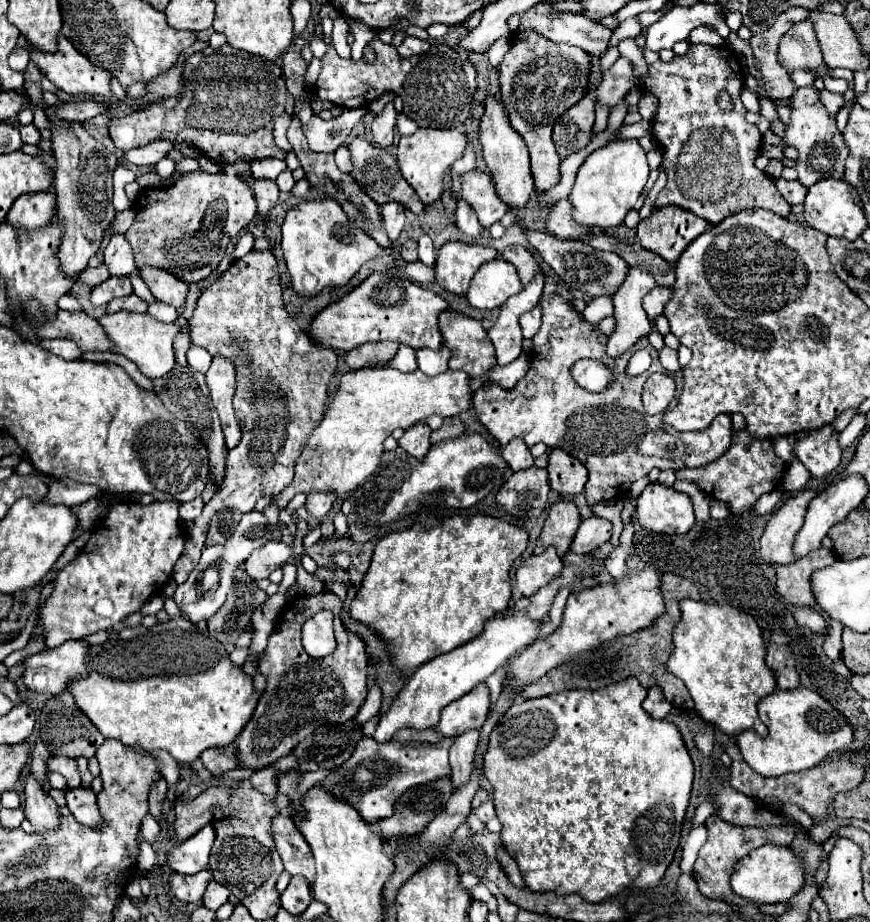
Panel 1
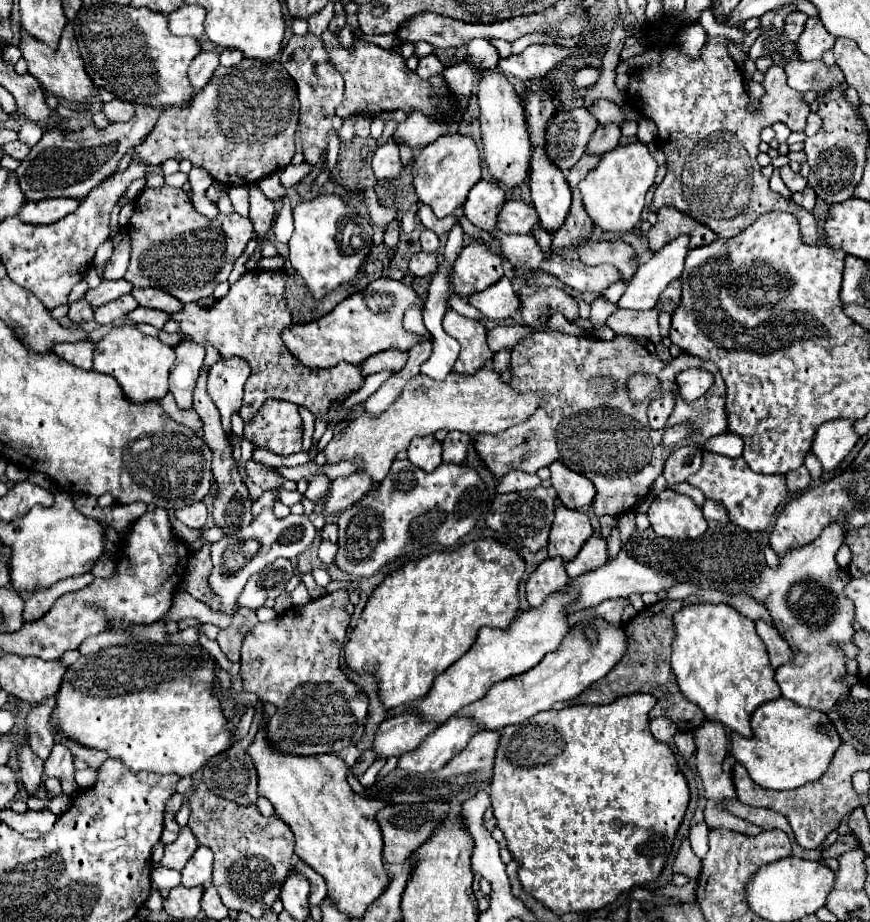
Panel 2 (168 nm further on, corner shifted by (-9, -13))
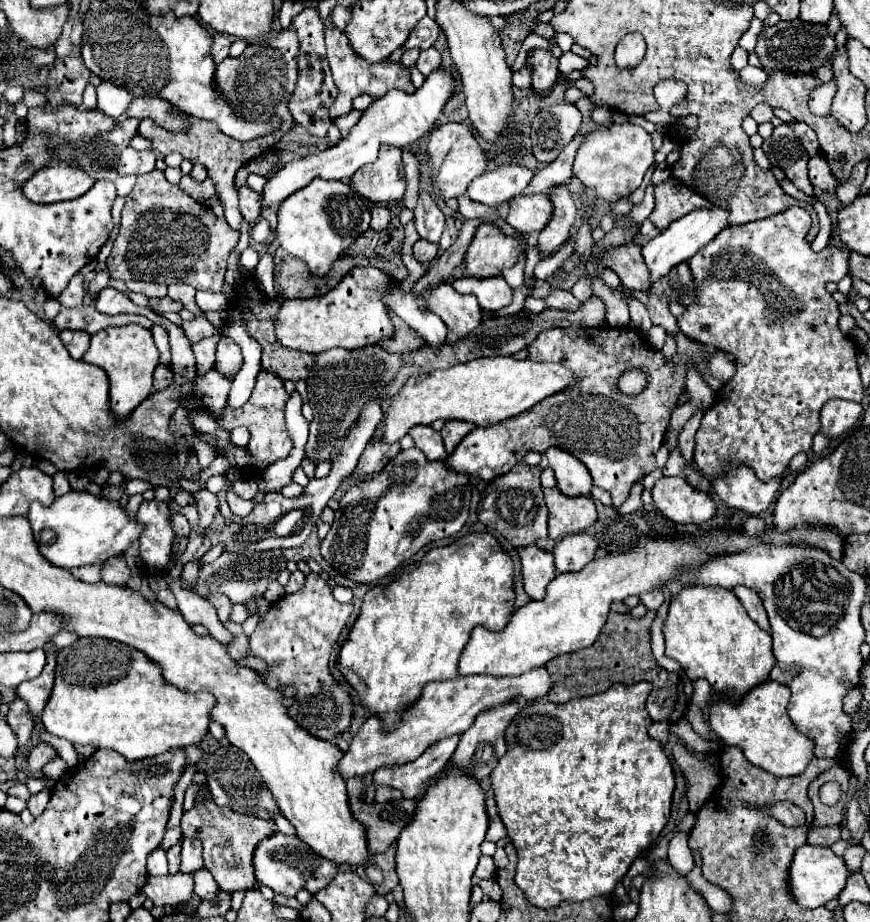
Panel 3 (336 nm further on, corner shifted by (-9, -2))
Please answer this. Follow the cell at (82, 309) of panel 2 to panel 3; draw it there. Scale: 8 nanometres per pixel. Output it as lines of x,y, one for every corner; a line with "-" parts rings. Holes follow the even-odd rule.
77,307
77,309
61,309
59,315
55,317
55,327
59,331
63,329
75,329
75,331
85,331
89,335
103,331
107,327
122,326
129,323
138,323
147,329
151,329
151,321
145,316
138,314
103,315
95,311
95,307

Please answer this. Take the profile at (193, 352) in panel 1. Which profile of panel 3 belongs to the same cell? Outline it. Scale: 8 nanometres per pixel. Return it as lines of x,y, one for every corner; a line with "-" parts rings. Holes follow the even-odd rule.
199,315
193,321
183,321
183,331
191,343
197,343
197,341
209,337
211,333
215,333
215,327
211,327
211,323
207,323
207,319
203,315

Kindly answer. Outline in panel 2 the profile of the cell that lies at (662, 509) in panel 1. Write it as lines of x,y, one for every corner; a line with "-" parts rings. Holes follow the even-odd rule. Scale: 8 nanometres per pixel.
669,488
651,502
647,516
655,534
671,540
699,538
707,530
707,520
695,502

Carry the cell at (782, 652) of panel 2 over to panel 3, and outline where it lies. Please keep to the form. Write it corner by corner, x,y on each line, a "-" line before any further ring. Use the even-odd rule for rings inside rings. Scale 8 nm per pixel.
741,585
733,587
733,593
739,597
739,601
743,603
745,611
749,613
749,617
751,617
761,629
769,631
769,619
767,619
767,613
765,613
763,605
761,605
759,595
757,595
755,591
751,591
749,587
741,587

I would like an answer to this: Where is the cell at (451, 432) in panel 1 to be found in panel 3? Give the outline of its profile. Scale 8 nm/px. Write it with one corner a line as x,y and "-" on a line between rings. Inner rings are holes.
447,421
445,427
441,429
441,435
443,435
443,441
445,441
445,451
447,455
455,451
455,447
461,443
461,439
473,431
475,425
473,423
463,423
463,421

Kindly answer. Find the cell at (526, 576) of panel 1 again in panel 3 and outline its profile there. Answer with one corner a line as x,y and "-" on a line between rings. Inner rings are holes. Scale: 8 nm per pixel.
527,545
517,549
521,561
523,589
531,599
543,599
545,589
551,579
557,577
553,555
549,551
539,549
537,545

